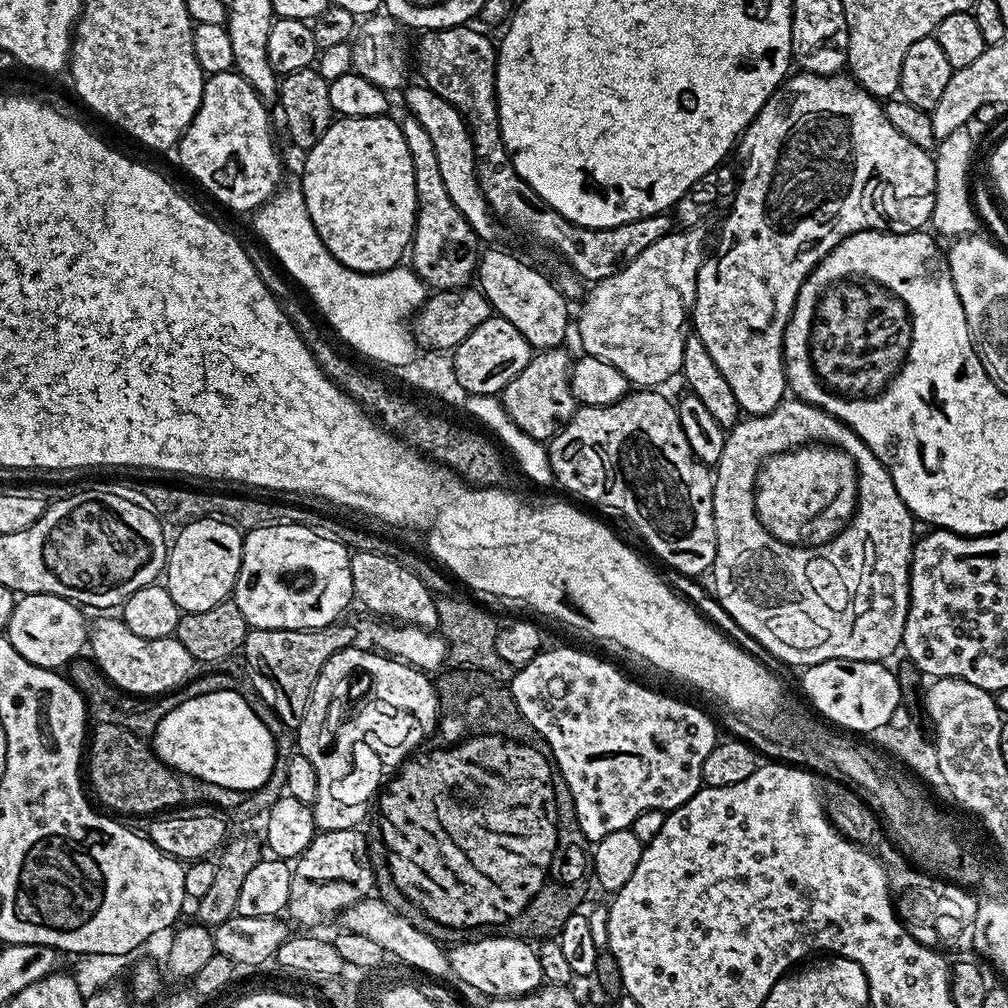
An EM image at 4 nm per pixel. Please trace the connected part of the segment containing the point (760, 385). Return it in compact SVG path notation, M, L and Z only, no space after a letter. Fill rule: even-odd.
M803 70L789 75L784 83L776 89L776 93L762 106L762 110L752 123L744 129L738 140L738 152L748 156L744 160L744 169L740 172L740 185L736 188L736 197L732 200L732 209L720 228L720 245L716 253L709 255L700 268L696 279L696 301L692 303L690 324L695 335L706 342L706 350L710 350L710 358L722 370L722 378L730 382L730 390L734 390L734 398L738 398L741 413L748 416L761 416L779 406L785 399L788 388L788 375L784 372L784 331L792 317L792 311L798 298L798 290L804 285L804 280L825 260L848 236L855 232L869 230L887 230L893 234L921 231L931 221L935 206L936 192L936 162L933 153L922 150L906 138L892 125L885 105L877 97L871 96L866 89L859 87L851 75L837 74L823 76Z

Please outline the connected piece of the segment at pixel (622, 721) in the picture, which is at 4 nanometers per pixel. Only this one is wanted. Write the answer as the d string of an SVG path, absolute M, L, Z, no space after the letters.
M545 647L524 668L515 669L510 691L514 702L522 706L523 723L537 728L552 747L551 759L559 775L564 775L562 782L572 795L585 841L595 842L614 834L614 830L631 828L634 818L651 808L671 810L682 806L700 791L702 762L718 742L716 724L702 709L663 696L623 676L610 661L580 648Z

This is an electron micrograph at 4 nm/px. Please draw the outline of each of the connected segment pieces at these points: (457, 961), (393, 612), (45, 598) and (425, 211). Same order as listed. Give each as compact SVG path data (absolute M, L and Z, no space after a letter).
M487 934L472 938L469 944L459 944L447 953L451 975L456 975L462 983L485 992L485 997L524 996L541 987L544 980L542 966L538 966L536 948L527 939Z
M357 552L352 555L351 580L355 599L372 612L394 619L403 625L434 630L439 627L435 595L412 571L398 561L376 553Z
M54 594L21 595L10 614L10 622L6 629L9 642L26 658L26 662L34 662L34 666L42 666L53 670L63 669L72 660L85 651L90 640L90 624L84 621L85 613L71 600Z
M411 114L399 121L402 134L406 138L406 146L414 162L414 182L416 183L416 231L412 233L410 245L411 269L432 290L451 290L465 287L468 280L473 279L478 268L478 257L482 252L482 244L475 230L462 218L462 214L450 202L450 194L446 194L446 186L442 182L442 173L438 171L438 157L434 154L434 142L430 142L430 134L426 134L426 126L418 122Z

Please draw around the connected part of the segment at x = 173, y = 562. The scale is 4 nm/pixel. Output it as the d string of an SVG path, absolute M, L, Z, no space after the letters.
M195 520L179 529L171 541L166 565L166 587L181 613L210 610L235 593L238 570L242 566L244 536L241 529L226 522Z

